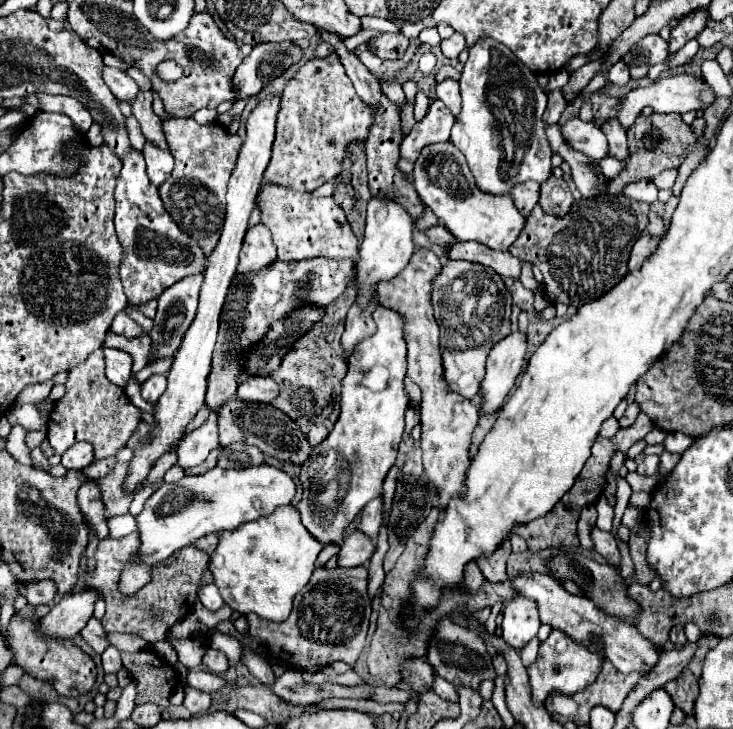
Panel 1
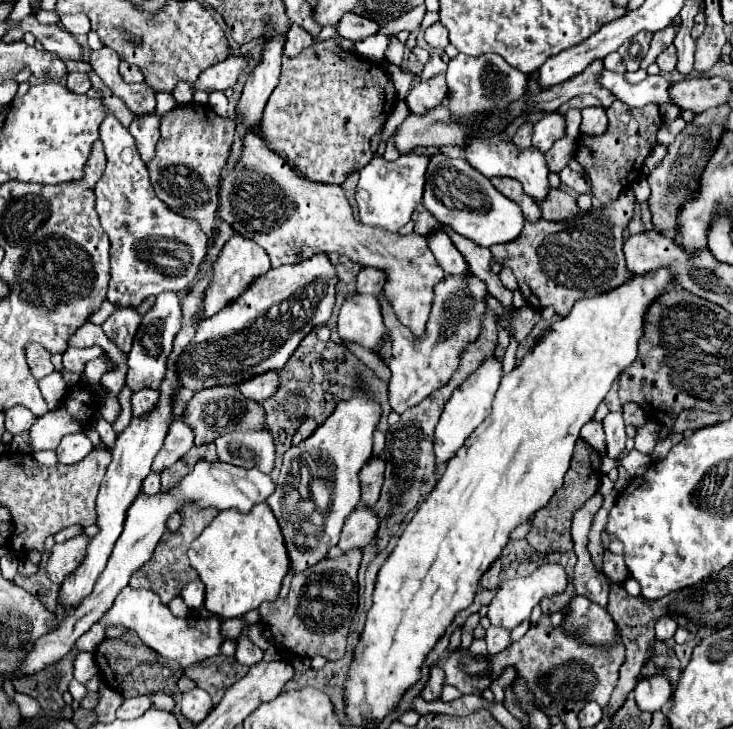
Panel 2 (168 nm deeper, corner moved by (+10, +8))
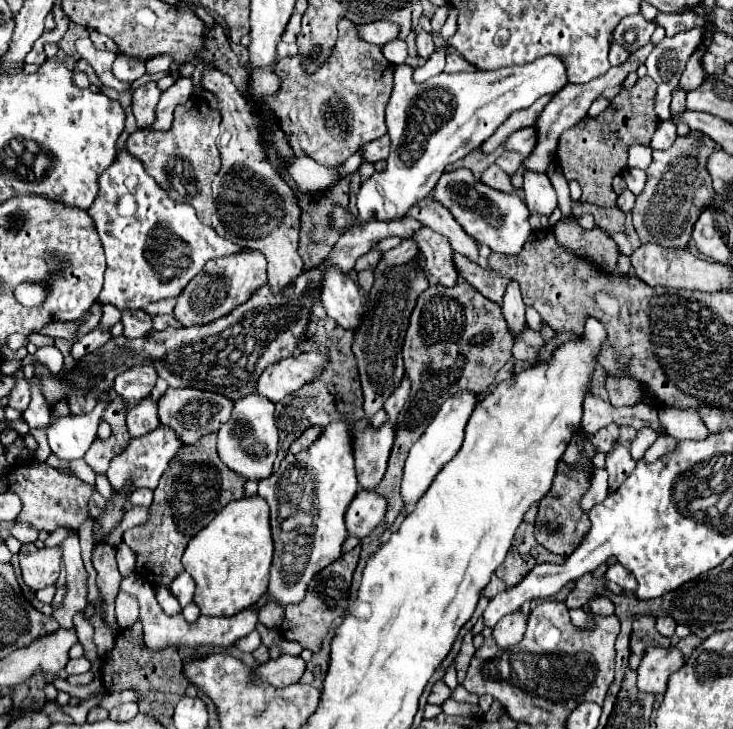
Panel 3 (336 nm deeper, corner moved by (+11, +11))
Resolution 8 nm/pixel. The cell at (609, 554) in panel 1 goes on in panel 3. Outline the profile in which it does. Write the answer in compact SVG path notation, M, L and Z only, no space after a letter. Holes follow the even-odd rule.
M615 563L613 567L607 569L605 579L617 583L625 593L635 593L637 591L637 579L623 565L619 565L619 563Z

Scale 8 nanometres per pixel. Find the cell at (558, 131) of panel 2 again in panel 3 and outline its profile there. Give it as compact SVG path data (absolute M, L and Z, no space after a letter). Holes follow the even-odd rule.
M525 127L525 129L517 129L513 135L509 135L507 141L503 143L503 149L505 151L515 151L521 157L527 157L533 151L535 143L537 143L535 127Z

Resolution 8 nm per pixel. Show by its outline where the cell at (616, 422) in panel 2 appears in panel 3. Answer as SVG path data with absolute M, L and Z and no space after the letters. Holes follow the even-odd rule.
M617 445L607 455L605 469L609 473L609 493L613 493L619 489L619 485L625 481L625 477L629 477L629 473L635 469L635 461L631 459L629 449L623 445Z

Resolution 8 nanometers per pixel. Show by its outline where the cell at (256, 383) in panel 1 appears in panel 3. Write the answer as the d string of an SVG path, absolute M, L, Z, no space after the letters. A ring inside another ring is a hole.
M295 353L291 357L285 357L273 365L269 365L259 381L257 381L257 393L267 397L273 403L279 403L289 393L295 393L303 385L315 381L323 367L327 365L329 357L325 353Z

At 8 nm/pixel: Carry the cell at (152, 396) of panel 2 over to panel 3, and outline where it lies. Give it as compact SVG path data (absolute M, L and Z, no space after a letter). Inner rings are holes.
M145 399L137 403L133 409L127 411L127 429L131 439L141 437L145 433L151 433L153 429L159 427L159 417L157 417L157 401Z

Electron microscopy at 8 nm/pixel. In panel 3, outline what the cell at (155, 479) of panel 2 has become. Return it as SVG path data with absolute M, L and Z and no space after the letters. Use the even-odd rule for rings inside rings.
M139 489L131 495L131 505L139 505L139 507L149 507L151 501L153 501L153 491L147 491L147 489Z

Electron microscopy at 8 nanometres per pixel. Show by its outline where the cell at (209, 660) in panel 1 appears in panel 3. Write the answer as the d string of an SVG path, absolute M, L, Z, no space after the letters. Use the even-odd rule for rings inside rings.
M251 633L251 635L247 635L247 637L243 637L243 639L239 639L239 641L235 643L235 647L241 649L241 651L245 651L245 653L253 653L259 645L261 645L259 633Z

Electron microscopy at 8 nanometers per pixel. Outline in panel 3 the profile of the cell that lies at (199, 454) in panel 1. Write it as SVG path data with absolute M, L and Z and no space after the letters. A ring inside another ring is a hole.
M159 427L143 437L131 439L131 443L125 447L125 451L111 459L111 465L107 469L107 479L111 483L111 489L113 491L121 491L121 489L135 491L135 489L145 487L145 489L153 491L159 483L159 477L163 475L163 471L167 469L167 465L175 457L175 453L181 449L181 445L183 443L177 439L177 435L165 427Z

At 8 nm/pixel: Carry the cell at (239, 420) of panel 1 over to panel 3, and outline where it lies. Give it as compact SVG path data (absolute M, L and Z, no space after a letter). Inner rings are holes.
M169 387L165 391L165 395L157 401L157 411L159 411L159 421L173 429L177 433L177 437L185 443L185 445L193 445L197 439L201 439L207 433L219 431L219 427L229 419L231 415L231 407L233 401L217 395L217 393L209 393L209 391L199 391L199 389L173 389Z

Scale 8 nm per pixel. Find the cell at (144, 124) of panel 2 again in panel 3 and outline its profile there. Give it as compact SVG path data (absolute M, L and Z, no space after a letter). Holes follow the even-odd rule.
M153 79L133 93L133 115L139 129L149 129L155 121L155 105L159 101L159 95L161 91Z

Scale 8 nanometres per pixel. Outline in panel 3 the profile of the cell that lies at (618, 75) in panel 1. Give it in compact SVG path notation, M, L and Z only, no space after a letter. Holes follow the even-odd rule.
M617 43L611 45L611 49L609 49L609 63L611 63L611 65L621 65L621 63L627 61L627 57L629 57L629 51L627 51L627 49L623 49L623 47L617 45Z

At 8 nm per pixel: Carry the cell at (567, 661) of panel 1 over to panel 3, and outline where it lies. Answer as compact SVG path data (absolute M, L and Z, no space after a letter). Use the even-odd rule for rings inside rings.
M571 609L569 615L572 623L583 629L593 629L595 627L594 620L582 609Z

